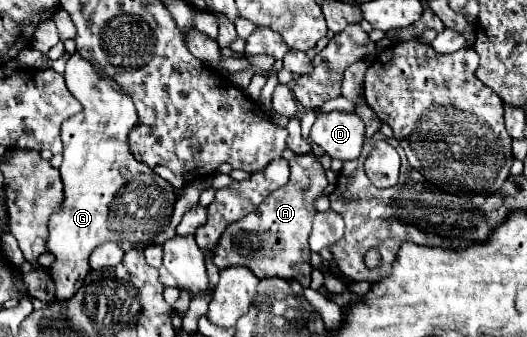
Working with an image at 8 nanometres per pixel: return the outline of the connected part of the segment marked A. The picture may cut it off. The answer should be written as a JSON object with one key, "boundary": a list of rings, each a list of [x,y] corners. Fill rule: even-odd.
{"boundary":[[[295,155],[289,159],[291,177],[289,183],[275,189],[263,205],[249,213],[247,217],[235,221],[227,227],[223,233],[217,249],[213,251],[213,263],[219,269],[233,267],[233,265],[245,265],[249,267],[257,279],[267,277],[281,277],[281,279],[297,279],[303,287],[309,287],[311,283],[311,263],[309,255],[311,249],[307,245],[307,237],[311,233],[311,221],[315,217],[315,199],[323,195],[323,189],[327,187],[325,169],[313,155]]]}

